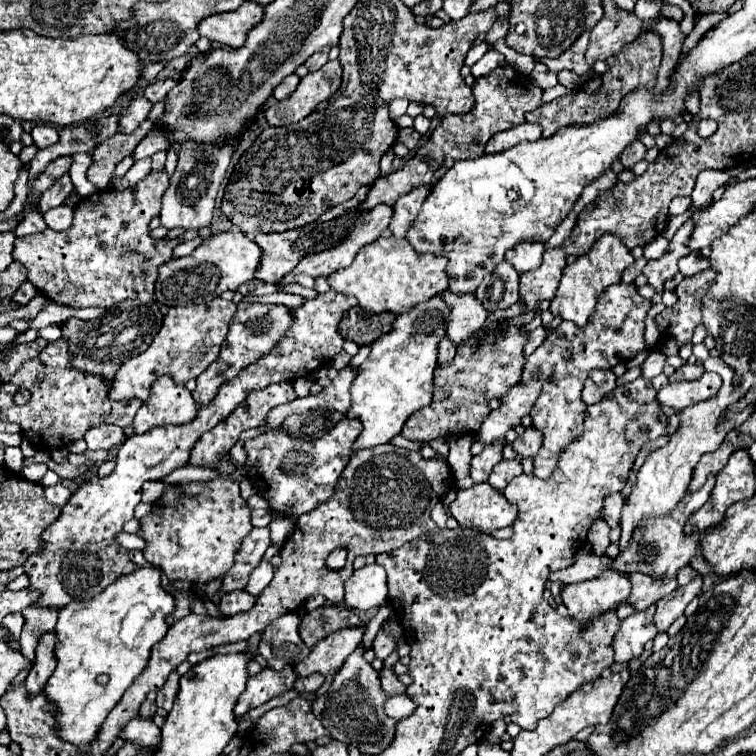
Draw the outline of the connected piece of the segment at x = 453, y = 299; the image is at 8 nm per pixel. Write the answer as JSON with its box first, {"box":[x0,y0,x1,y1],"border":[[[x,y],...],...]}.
{"box":[439,289,487,345],"border":[[[447,289],[439,297],[451,307],[451,315],[447,321],[447,337],[455,345],[459,345],[461,339],[469,339],[469,335],[473,335],[477,327],[483,327],[487,311],[475,297],[475,293],[453,293]]]}

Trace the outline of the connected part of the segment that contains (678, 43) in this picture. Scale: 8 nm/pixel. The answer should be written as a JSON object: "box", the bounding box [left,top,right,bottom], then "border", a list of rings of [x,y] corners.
{"box":[653,21,687,96],"border":[[[657,21],[653,31],[661,37],[661,43],[663,43],[663,59],[661,59],[661,65],[659,65],[657,85],[655,85],[653,91],[655,96],[658,96],[663,95],[665,93],[663,89],[667,89],[667,85],[669,85],[669,75],[679,61],[681,47],[683,47],[683,41],[685,41],[687,35],[681,33],[679,23],[675,23],[675,21]]]}

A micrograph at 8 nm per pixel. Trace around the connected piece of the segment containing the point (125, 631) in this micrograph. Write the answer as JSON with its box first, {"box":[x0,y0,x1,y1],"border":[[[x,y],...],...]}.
{"box":[43,567,173,753],"border":[[[137,567],[131,575],[125,575],[111,583],[101,595],[89,601],[77,601],[59,611],[59,621],[55,625],[55,657],[57,669],[49,677],[43,687],[43,695],[47,703],[53,705],[53,715],[57,721],[57,737],[75,745],[81,753],[87,751],[89,743],[95,741],[101,723],[109,715],[109,711],[121,701],[123,693],[129,685],[141,675],[151,657],[151,649],[159,643],[167,633],[165,617],[173,611],[173,597],[163,591],[161,575],[157,567]]]}

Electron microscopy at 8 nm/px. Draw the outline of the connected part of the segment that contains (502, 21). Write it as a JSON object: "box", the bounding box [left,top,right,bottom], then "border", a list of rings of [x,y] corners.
{"box":[487,17,509,45],"border":[[[497,17],[495,23],[493,23],[493,27],[487,31],[487,43],[493,45],[497,39],[505,37],[507,29],[509,29],[509,17]]]}

